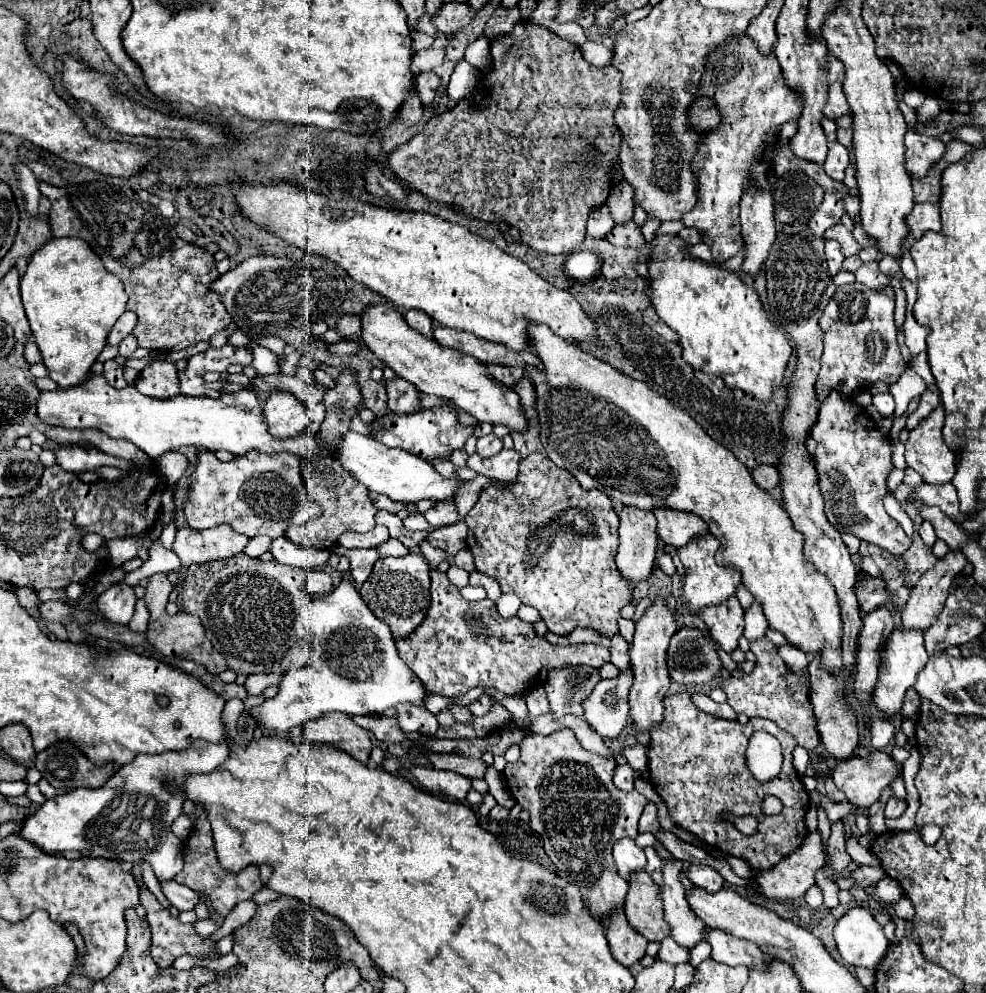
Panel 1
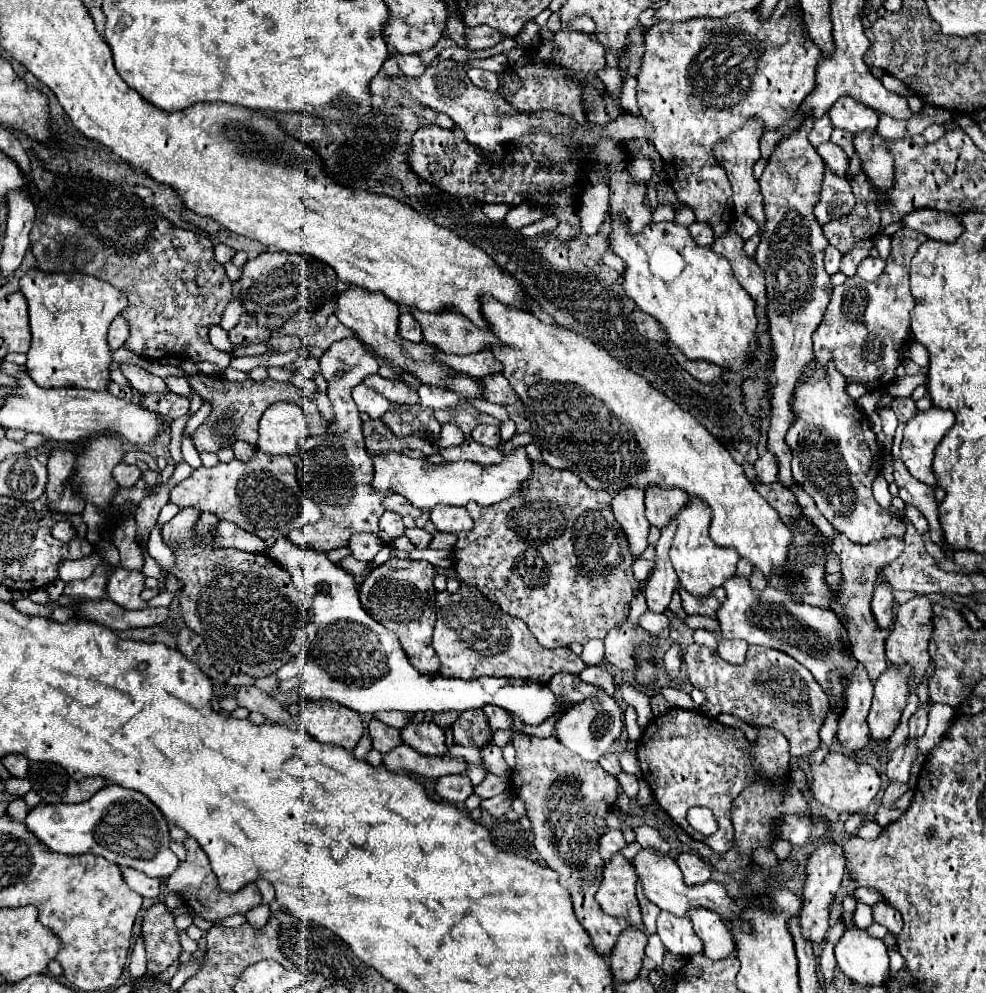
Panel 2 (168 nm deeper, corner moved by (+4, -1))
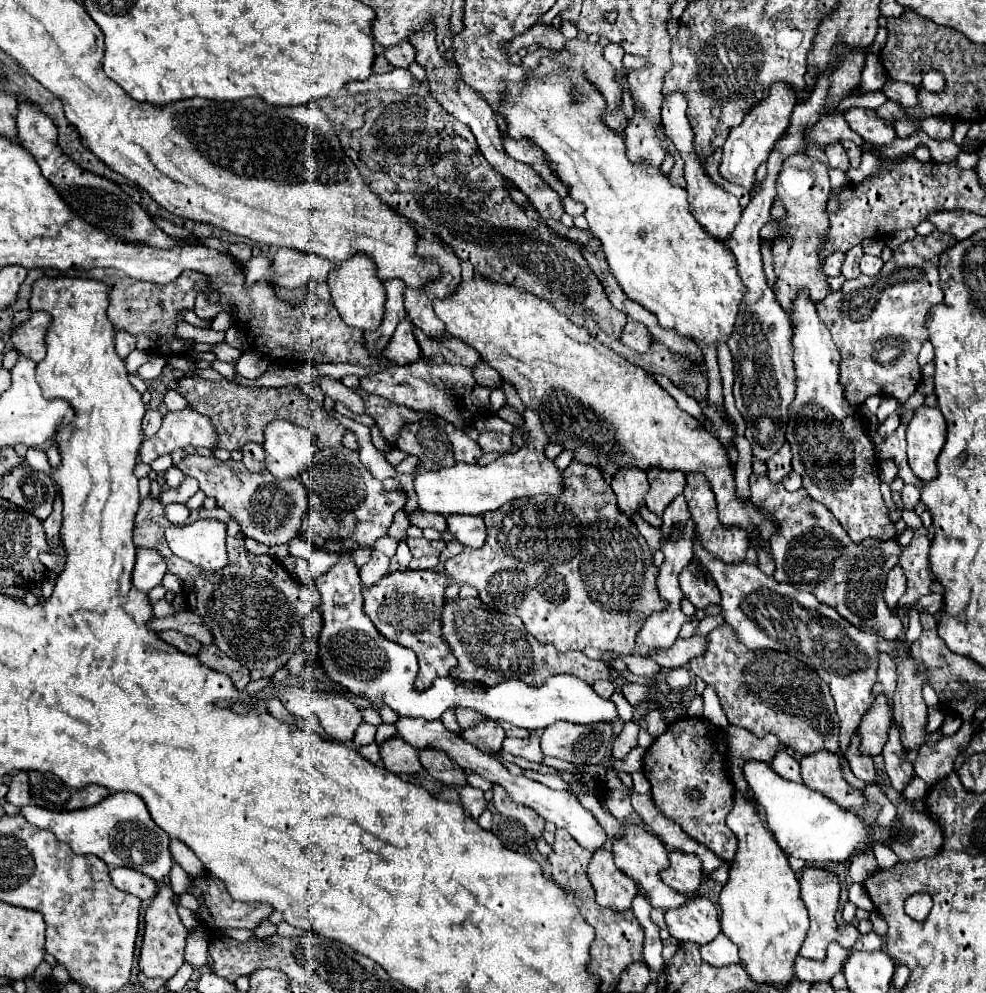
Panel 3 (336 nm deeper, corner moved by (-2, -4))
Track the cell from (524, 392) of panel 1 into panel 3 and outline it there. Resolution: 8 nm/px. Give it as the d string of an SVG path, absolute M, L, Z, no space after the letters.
M479 362L477 366L473 366L473 376L475 376L477 384L487 386L491 390L495 390L495 388L501 386L501 376L497 374L497 370L489 368L485 362Z

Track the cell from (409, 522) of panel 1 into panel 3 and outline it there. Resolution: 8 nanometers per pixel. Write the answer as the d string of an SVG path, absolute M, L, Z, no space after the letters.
M407 538L407 544L411 548L413 558L421 558L421 556L427 556L427 554L439 556L441 550L445 548L443 540L427 540L427 538Z

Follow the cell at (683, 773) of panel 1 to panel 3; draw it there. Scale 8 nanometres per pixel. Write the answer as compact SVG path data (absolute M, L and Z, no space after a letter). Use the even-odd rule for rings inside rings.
M681 718L651 744L643 760L643 774L651 782L651 798L665 818L677 822L691 840L707 846L721 860L733 862L737 838L725 826L725 818L733 808L735 786L725 768L727 746L723 738L723 730L705 718ZM709 738L715 738L717 746L713 746ZM689 788L701 790L703 798L691 800L687 796Z

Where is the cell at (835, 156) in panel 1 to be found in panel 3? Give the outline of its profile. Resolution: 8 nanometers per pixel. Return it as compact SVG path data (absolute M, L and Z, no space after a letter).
M833 144L825 148L825 154L829 158L829 168L839 168L839 170L847 170L849 168L849 158L845 154L845 148L841 144Z

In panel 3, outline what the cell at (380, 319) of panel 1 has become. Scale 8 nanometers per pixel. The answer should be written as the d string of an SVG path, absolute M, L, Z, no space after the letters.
M355 254L349 262L341 262L333 274L329 274L327 282L333 304L349 326L359 330L377 330L381 326L385 312L385 288L377 278L377 266L373 266L371 258L365 258L365 254Z

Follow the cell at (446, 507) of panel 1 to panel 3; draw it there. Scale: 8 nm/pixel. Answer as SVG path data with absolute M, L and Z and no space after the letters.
M449 516L447 530L465 546L481 548L485 542L485 522L477 516Z

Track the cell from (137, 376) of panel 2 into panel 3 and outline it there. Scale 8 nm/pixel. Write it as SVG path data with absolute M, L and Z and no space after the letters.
M167 390L167 394L165 394L165 404L167 404L167 408L169 408L171 412L185 410L185 408L189 406L187 400L185 400L179 392L175 392L175 390Z

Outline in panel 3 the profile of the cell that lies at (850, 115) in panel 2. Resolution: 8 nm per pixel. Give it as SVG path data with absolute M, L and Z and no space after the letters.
M851 108L845 112L845 118L847 118L849 126L853 126L853 130L869 144L887 146L897 138L893 124L891 122L887 124L885 120L881 120L875 110Z

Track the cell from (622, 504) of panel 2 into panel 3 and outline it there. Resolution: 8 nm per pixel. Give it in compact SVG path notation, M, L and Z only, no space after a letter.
M621 470L617 472L617 478L613 478L611 488L617 496L619 510L623 514L639 512L639 504L645 500L645 494L649 490L649 482L643 470Z

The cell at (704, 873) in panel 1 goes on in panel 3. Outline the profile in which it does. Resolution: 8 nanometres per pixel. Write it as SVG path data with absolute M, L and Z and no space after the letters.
M673 850L669 852L669 862L671 864L661 872L661 880L681 894L695 894L703 878L701 860L693 854Z

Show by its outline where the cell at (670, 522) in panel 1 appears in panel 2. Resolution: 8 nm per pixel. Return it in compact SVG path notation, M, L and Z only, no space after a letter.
M649 487L645 493L645 517L647 521L661 529L671 523L683 507L687 507L687 493L679 489L659 489L659 487Z

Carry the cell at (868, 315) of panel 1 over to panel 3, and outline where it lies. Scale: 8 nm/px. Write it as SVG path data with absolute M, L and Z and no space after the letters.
M933 232L929 236L917 236L913 240L907 240L893 250L893 258L885 262L879 276L873 276L873 278L859 276L855 280L845 280L841 290L831 292L823 298L823 302L817 302L819 318L829 328L833 342L837 344L841 352L839 382L851 406L863 404L865 398L873 394L893 396L899 402L905 402L919 386L923 374L921 374L921 364L917 362L917 356L923 342L929 340L929 334L925 330L925 318L931 306L943 302L943 294L939 288L937 260L953 244L957 244L957 240L945 232Z

